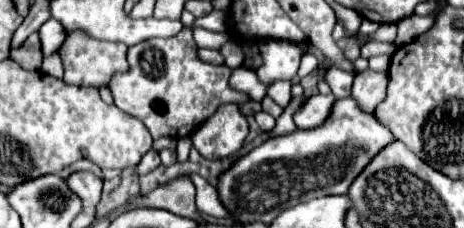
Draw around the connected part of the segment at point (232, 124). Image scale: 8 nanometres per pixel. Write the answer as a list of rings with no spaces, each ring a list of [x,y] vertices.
[[[223,104],[213,118],[205,120],[193,134],[193,146],[205,158],[225,158],[237,152],[249,132],[249,122],[237,104]]]

